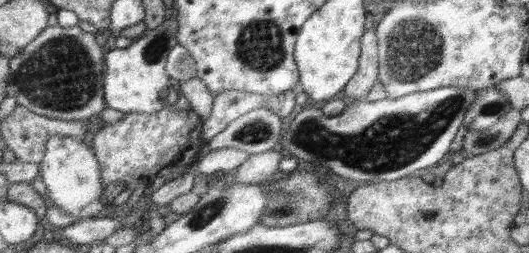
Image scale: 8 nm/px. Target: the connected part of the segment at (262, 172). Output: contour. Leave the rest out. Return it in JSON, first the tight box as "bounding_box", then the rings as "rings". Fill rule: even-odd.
{"bounding_box":[232,149,286,183],"rings":[[[269,149],[252,154],[245,162],[242,162],[232,173],[233,183],[265,182],[272,174],[279,170],[279,162],[286,153],[282,150]]]}

